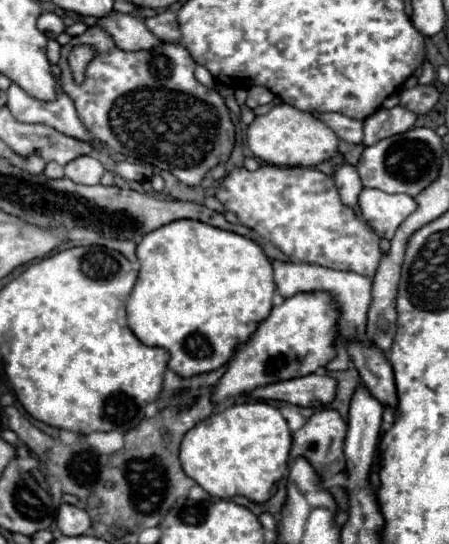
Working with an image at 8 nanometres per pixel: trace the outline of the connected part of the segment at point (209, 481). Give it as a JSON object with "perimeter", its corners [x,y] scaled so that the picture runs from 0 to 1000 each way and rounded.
{"perimeter":[[[592,737],[532,741],[479,756],[465,770],[434,781],[403,814],[408,866],[439,884],[461,906],[488,917],[514,917],[541,910],[568,925],[590,925],[617,903],[617,884],[639,869],[639,847],[648,829],[648,792],[624,754]]]}

